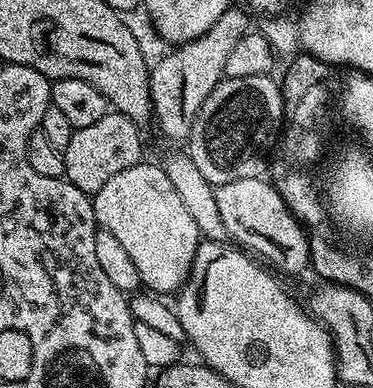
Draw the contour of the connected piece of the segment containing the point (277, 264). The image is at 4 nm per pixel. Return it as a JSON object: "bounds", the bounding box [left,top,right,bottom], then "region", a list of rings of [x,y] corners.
{"bounds":[216,178,309,273],"region":[[[238,178],[238,182],[219,185],[216,188],[216,202],[218,214],[222,216],[222,226],[231,243],[259,258],[277,273],[300,272],[309,267],[308,234],[304,225],[296,219],[286,202],[282,202],[282,194],[278,194],[267,179]]]}

